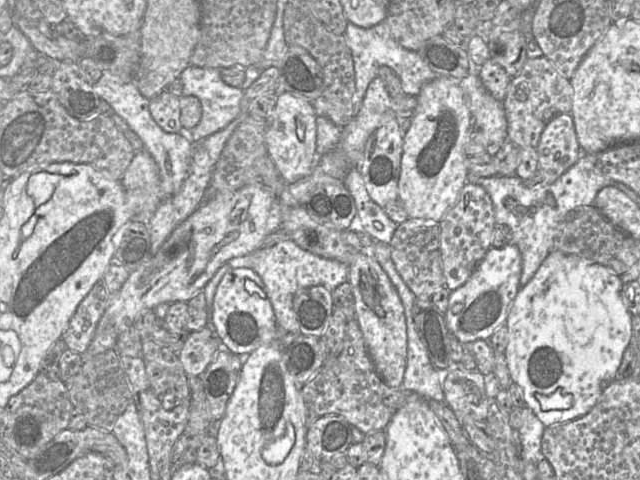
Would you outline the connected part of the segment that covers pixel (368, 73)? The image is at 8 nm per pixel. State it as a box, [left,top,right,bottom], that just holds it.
[343,21,439,116]

